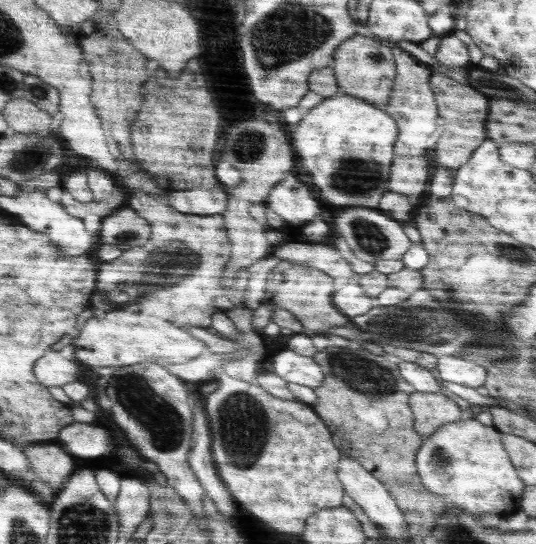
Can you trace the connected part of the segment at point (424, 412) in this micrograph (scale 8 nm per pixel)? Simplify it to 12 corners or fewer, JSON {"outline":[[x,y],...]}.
{"outline":[[443,393],[410,396],[416,432],[423,438],[465,417]]}

